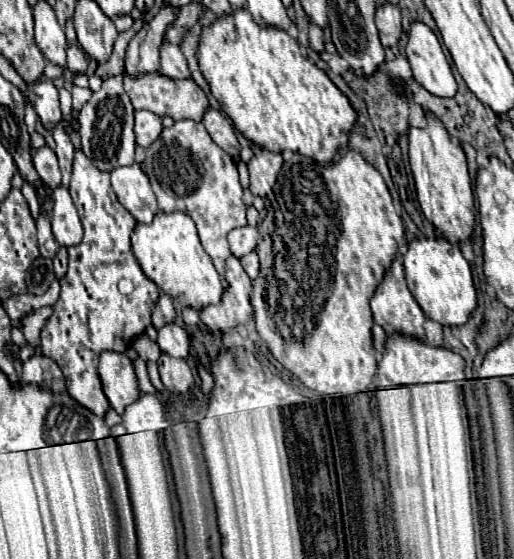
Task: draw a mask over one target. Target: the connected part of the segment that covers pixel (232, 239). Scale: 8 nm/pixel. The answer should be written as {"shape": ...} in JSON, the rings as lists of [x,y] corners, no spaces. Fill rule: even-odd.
{"shape":[[[251,226],[235,228],[235,230],[229,232],[227,240],[229,240],[231,252],[237,258],[241,258],[241,256],[245,256],[245,254],[255,250],[255,246],[257,246],[257,228],[251,228]]]}

